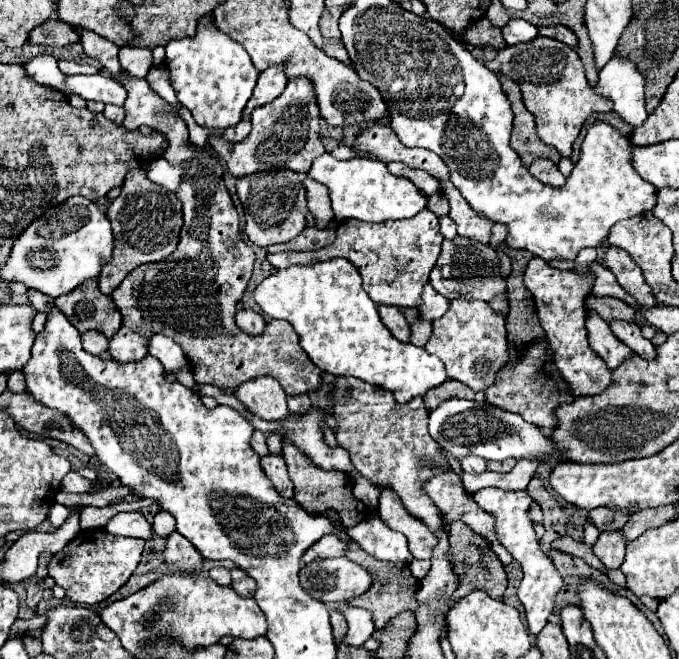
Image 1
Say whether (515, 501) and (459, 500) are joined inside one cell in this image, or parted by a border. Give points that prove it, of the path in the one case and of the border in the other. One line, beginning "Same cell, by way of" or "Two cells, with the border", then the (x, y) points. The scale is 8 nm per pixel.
Two cells, with the border (473, 495), (474, 500), (495, 518), (494, 530), (496, 531), (496, 536), (500, 544), (515, 558), (515, 561)

